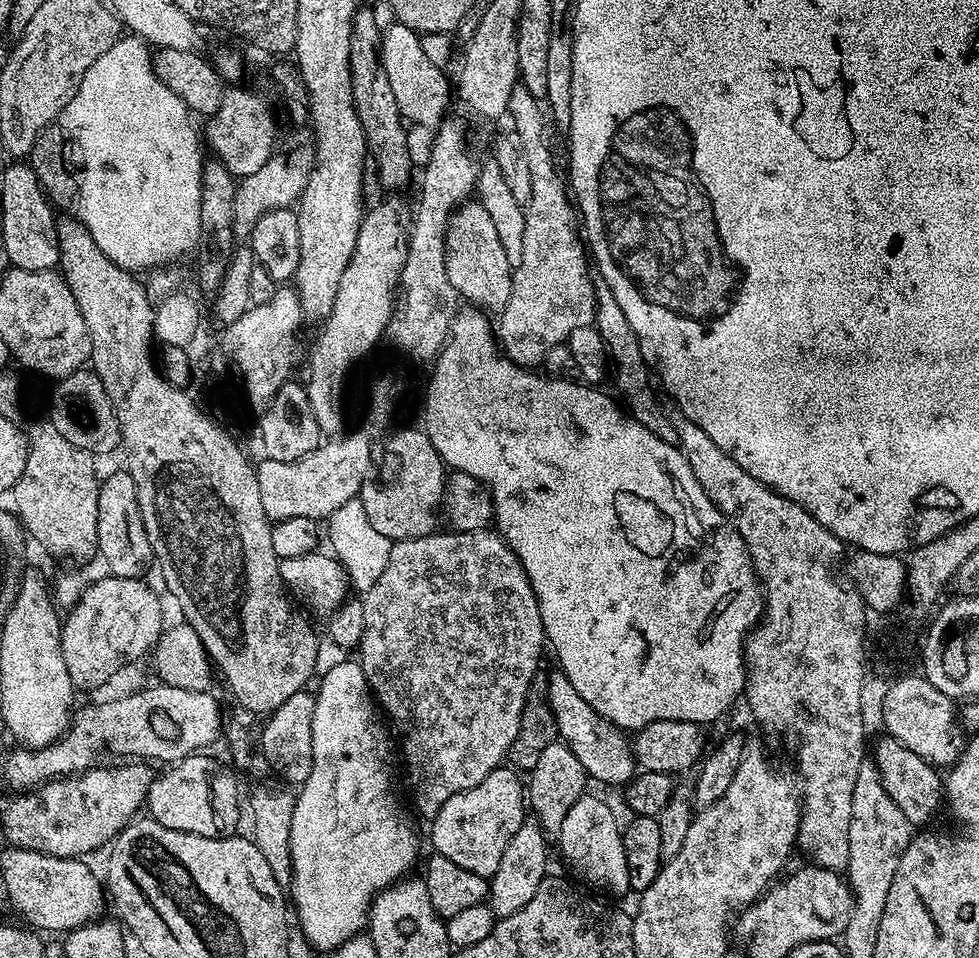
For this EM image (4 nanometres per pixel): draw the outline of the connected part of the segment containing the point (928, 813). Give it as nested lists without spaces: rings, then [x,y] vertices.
[[[884,734],[881,735],[881,740],[876,744],[876,757],[874,757],[874,763],[876,769],[878,770],[878,774],[880,775],[880,781],[882,782],[882,786],[886,786],[886,792],[890,794],[890,798],[894,798],[894,804],[898,806],[898,810],[902,810],[902,814],[906,814],[906,818],[909,822],[914,826],[928,826],[932,819],[935,818],[936,815],[939,814],[940,808],[942,812],[942,805],[945,803],[946,797],[944,794],[944,780],[942,779],[941,773],[938,771],[935,764],[928,764],[921,758],[918,754],[914,754],[914,750],[906,750],[906,746],[902,746],[902,742],[898,742],[893,736]]]

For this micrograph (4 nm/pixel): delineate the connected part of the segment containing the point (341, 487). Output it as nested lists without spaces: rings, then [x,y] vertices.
[[[366,429],[357,432],[345,431],[339,438],[331,442],[321,443],[310,454],[298,458],[294,462],[274,462],[267,458],[255,465],[258,478],[258,494],[262,494],[262,510],[268,515],[269,521],[285,520],[286,518],[310,518],[320,522],[330,518],[338,506],[357,499],[365,487],[364,479],[372,468],[372,436]]]

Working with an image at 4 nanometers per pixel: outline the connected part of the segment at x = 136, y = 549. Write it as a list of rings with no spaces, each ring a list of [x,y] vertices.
[[[126,470],[112,472],[100,482],[98,494],[98,534],[96,546],[99,559],[104,559],[104,564],[109,573],[122,578],[140,578],[145,574],[148,563],[153,563],[150,538],[146,534],[146,526],[142,522],[142,514],[138,506],[138,486],[134,478]]]

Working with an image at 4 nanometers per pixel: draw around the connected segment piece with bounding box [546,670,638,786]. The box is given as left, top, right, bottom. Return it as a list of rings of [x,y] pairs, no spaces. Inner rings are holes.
[[[556,670],[546,683],[546,695],[548,705],[552,708],[554,722],[559,739],[572,749],[574,758],[582,762],[585,777],[597,780],[600,784],[620,784],[627,785],[628,781],[637,775],[638,765],[636,759],[632,757],[632,745],[629,737],[615,724],[611,724],[578,690],[574,690],[574,685],[570,678],[566,678],[563,672]]]

